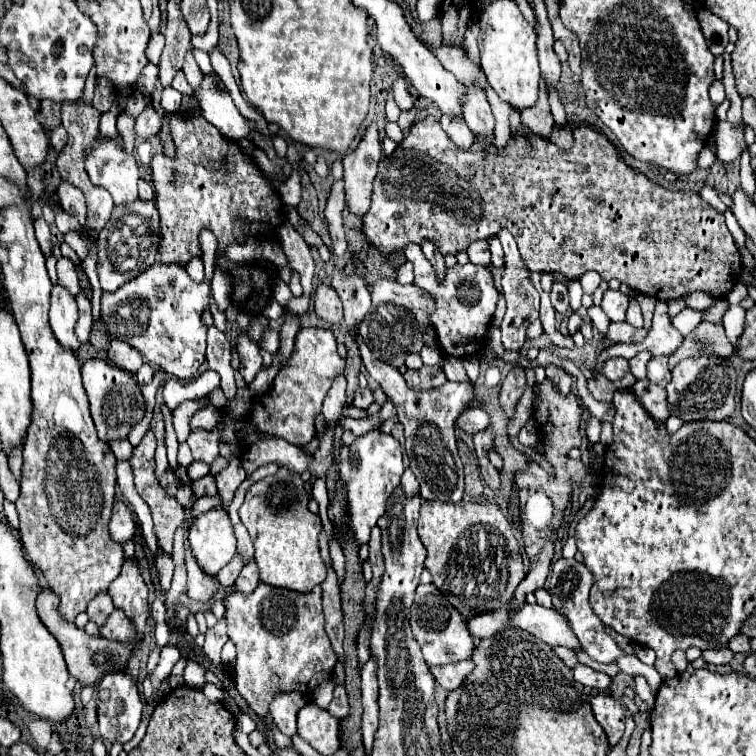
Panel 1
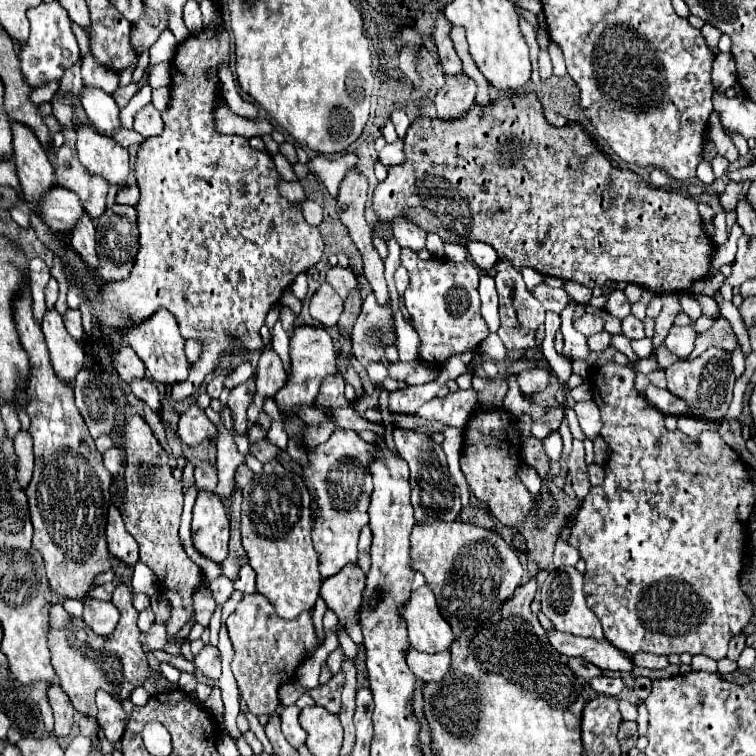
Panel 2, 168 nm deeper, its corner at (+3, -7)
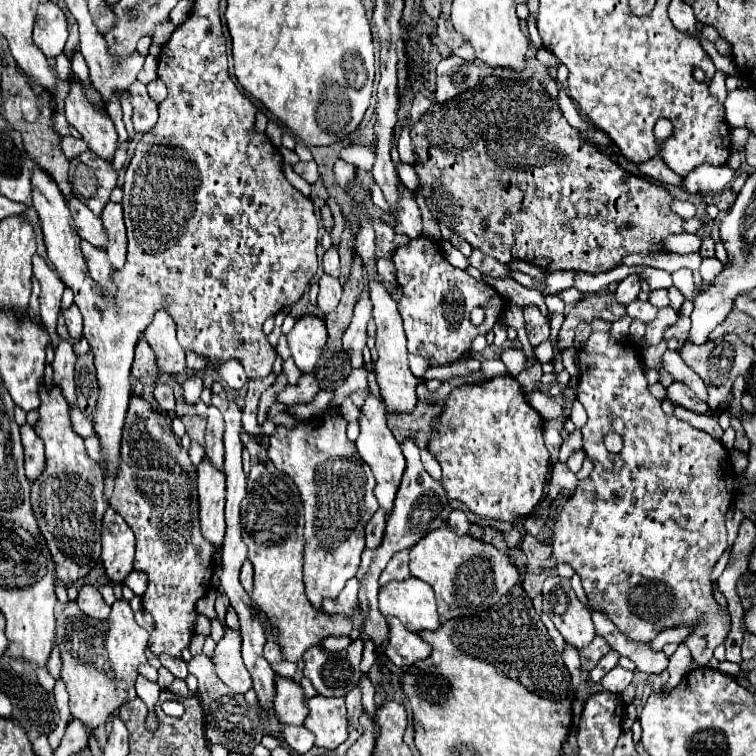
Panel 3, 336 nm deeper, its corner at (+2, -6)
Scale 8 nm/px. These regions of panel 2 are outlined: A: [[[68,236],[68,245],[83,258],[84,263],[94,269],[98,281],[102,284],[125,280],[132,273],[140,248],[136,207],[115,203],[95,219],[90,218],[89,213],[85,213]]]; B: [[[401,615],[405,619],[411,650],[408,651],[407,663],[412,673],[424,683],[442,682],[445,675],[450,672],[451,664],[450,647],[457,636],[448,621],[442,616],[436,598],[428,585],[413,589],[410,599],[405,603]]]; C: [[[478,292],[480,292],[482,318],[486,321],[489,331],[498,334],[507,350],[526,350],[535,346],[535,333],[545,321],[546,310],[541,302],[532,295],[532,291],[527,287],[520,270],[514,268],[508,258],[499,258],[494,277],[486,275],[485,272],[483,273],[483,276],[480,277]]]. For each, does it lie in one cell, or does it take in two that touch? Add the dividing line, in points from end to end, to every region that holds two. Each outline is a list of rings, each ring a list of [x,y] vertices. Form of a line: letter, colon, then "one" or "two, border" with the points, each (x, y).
A: two, border (93, 219), (94, 249), (98, 259), (98, 265), (94, 269)
B: two, border (411, 649), (418, 649), (424, 653), (448, 651)
C: two, border (494, 277), (494, 287), (498, 299), (497, 333)

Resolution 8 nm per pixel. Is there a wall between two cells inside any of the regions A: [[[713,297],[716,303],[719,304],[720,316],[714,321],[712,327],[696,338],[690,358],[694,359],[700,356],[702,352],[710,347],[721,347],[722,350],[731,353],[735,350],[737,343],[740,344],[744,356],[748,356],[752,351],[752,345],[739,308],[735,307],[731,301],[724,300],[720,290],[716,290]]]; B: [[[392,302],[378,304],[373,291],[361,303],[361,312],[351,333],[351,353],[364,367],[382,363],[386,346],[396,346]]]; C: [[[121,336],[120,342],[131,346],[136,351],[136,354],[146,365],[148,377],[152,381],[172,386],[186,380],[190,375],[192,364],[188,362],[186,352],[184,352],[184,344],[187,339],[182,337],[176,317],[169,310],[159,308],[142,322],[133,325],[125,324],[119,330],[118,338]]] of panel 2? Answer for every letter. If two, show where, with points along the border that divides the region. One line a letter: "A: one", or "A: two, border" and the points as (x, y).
A: two, border (720, 316), (731, 326), (737, 342)
B: one
C: one

